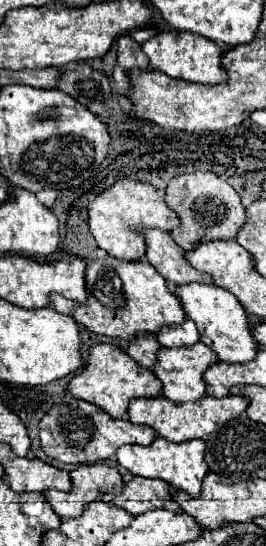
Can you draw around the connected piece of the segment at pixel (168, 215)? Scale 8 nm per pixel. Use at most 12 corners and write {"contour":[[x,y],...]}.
{"contour":[[119,179],[87,205],[99,249],[145,255],[133,227],[179,227],[149,183]]}

